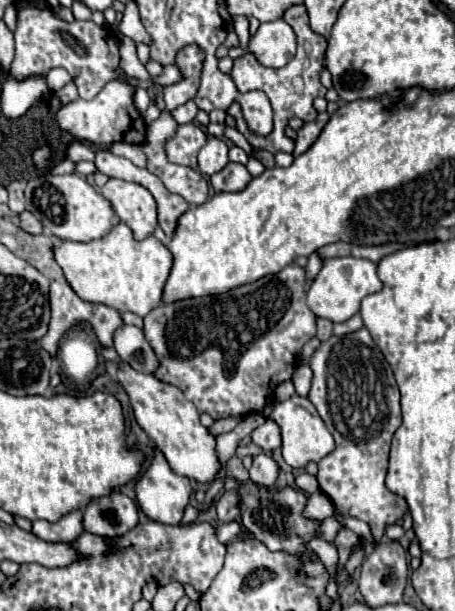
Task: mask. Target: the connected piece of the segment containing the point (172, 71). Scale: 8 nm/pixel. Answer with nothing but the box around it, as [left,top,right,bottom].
[154,66,182,84]

